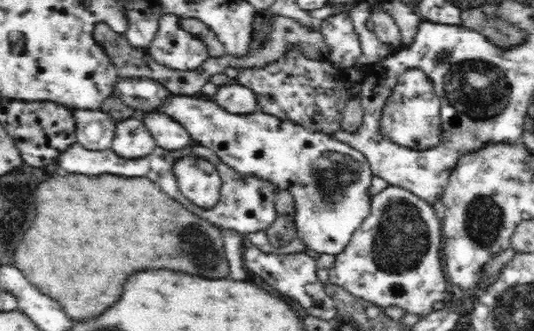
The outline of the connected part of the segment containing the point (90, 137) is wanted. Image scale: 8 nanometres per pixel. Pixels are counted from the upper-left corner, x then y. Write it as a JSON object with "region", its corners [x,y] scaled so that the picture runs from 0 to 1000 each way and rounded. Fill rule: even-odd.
{"region":[[[137,332],[144,426],[165,450],[202,450],[215,405],[215,378],[199,338]]]}

